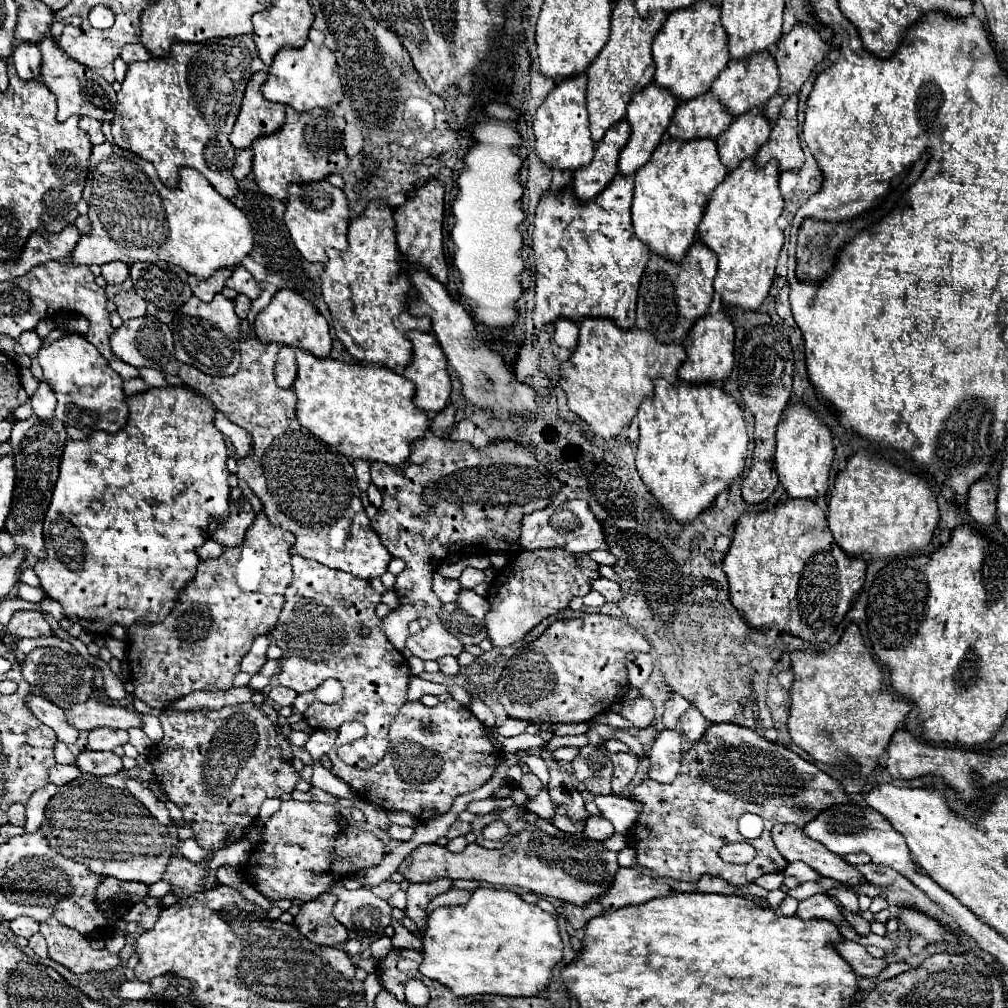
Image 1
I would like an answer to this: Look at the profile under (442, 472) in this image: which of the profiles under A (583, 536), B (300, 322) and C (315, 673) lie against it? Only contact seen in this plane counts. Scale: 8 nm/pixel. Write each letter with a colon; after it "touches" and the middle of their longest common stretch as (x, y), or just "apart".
A: touches (520, 524)
B: apart
C: touches (387, 637)

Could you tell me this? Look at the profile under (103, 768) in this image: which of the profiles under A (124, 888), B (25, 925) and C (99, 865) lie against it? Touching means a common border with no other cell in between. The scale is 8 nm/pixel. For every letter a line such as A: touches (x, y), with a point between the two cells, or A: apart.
A: apart
B: apart
C: touches (99, 776)

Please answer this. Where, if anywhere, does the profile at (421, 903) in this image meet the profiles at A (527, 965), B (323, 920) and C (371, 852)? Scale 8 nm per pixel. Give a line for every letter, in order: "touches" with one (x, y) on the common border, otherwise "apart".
A: touches (425, 925)
B: apart
C: apart

